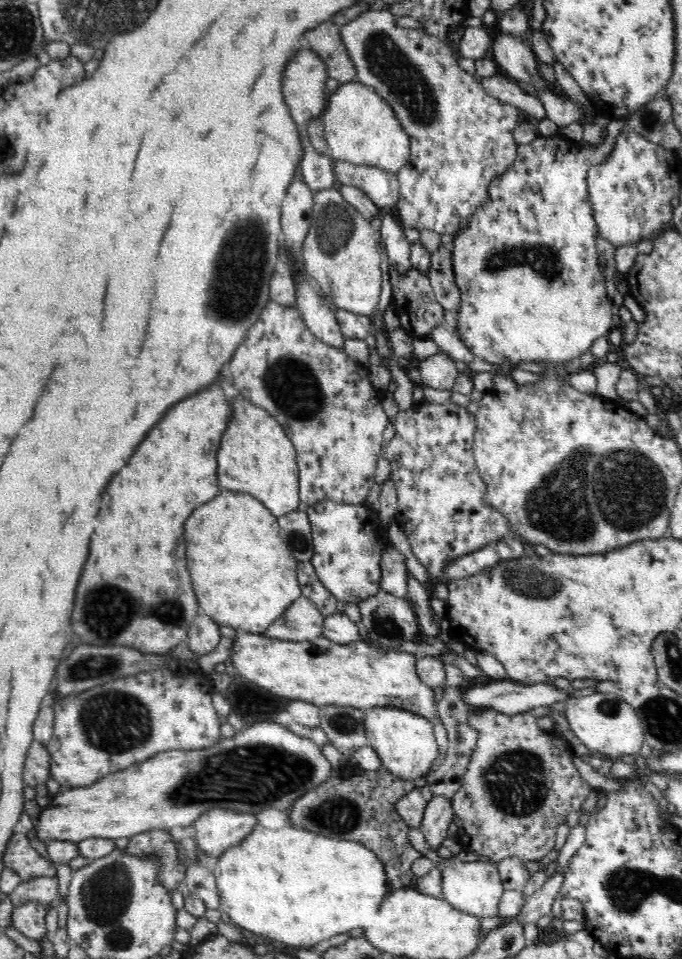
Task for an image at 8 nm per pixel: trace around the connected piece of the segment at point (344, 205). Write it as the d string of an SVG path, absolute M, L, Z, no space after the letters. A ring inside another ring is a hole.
M338 186L314 194L311 225L302 246L304 272L312 276L321 294L333 307L361 316L375 317L382 292L382 251L379 235L339 194Z

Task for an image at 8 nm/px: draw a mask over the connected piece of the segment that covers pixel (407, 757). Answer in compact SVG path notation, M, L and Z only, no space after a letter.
M370 708L365 710L363 726L369 745L378 754L382 768L394 777L415 781L430 772L432 762L439 755L432 722L402 708Z

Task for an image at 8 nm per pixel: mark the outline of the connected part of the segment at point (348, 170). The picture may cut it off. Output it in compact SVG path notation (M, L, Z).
M334 160L334 176L338 185L362 190L376 207L392 207L399 202L399 183L396 173L368 165L355 165Z

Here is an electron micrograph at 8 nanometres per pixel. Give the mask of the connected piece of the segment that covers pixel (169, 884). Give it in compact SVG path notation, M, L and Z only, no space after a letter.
M152 829L148 832L142 832L136 834L136 836L132 836L123 852L125 852L125 854L133 854L138 858L150 856L150 854L157 854L157 858L159 858L159 880L169 891L171 891L176 890L178 884L183 882L184 878L186 878L187 862L180 863L180 861L178 861L179 849L182 848L181 846L180 848L176 847L172 835L163 830Z

